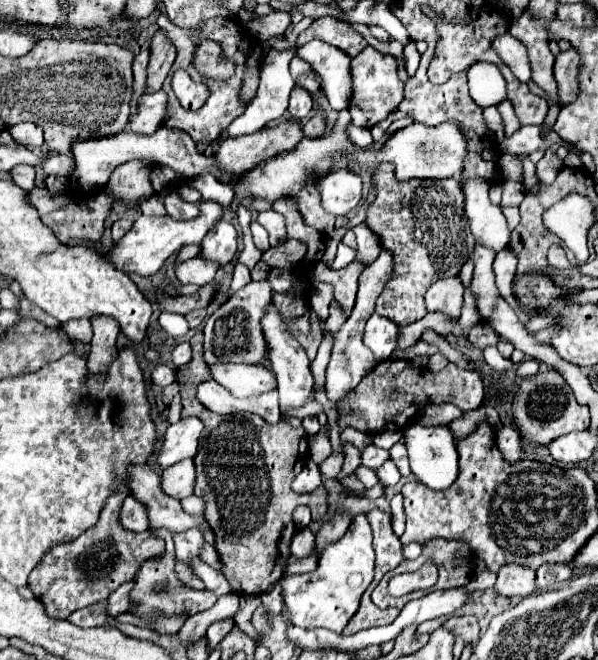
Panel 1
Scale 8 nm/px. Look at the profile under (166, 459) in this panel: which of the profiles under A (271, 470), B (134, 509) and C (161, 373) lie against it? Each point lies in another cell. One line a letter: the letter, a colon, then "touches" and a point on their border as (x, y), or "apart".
A: touches (201, 433)
B: apart
C: apart

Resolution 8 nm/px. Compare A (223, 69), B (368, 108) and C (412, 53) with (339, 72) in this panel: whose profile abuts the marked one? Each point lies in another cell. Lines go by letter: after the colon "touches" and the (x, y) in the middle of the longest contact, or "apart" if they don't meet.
A: apart
B: touches (352, 83)
C: apart

